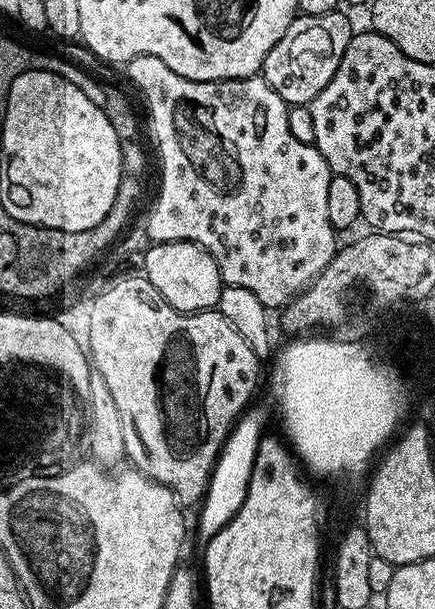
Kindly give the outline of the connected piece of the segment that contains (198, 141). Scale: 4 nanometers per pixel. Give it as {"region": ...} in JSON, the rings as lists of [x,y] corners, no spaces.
{"region":[[[142,55],[135,57],[134,60],[127,62],[126,69],[128,69],[128,77],[136,84],[138,92],[144,96],[144,105],[148,108],[148,121],[152,124],[152,137],[156,140],[156,149],[160,152],[160,190],[156,193],[156,202],[152,205],[152,210],[148,213],[148,241],[155,243],[157,241],[193,241],[196,245],[201,245],[209,255],[214,259],[214,263],[218,263],[218,271],[220,272],[220,279],[224,285],[233,285],[234,287],[246,287],[246,291],[254,291],[258,303],[262,303],[270,311],[279,310],[281,307],[288,304],[292,298],[297,297],[308,284],[317,277],[317,275],[324,270],[326,263],[330,263],[330,259],[336,254],[338,248],[338,230],[330,223],[330,179],[333,177],[333,171],[326,163],[326,159],[322,159],[322,155],[318,152],[315,144],[308,144],[306,142],[299,142],[290,131],[290,123],[288,122],[289,104],[283,101],[278,94],[273,91],[269,85],[264,82],[263,76],[257,75],[255,77],[234,77],[230,81],[195,81],[194,79],[186,79],[182,75],[178,75],[178,71],[170,71],[170,67],[166,67],[166,63],[162,63],[162,59],[154,59],[150,55]]]}

